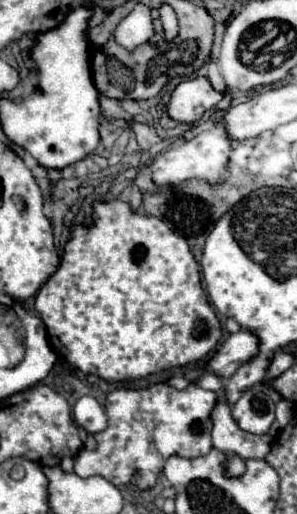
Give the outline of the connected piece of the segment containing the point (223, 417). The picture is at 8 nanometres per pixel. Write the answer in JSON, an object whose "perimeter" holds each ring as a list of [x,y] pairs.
{"perimeter":[[[220,397],[218,405],[212,413],[212,443],[220,451],[236,453],[244,459],[264,459],[270,451],[270,445],[266,445],[264,435],[252,435],[238,427],[238,423],[230,415],[230,405],[224,397]]]}

